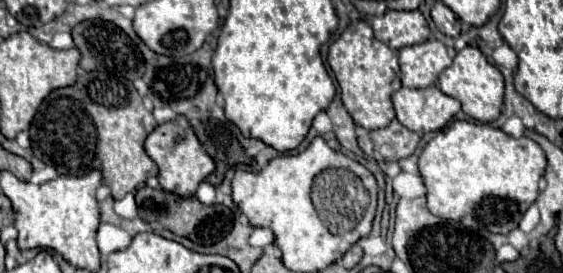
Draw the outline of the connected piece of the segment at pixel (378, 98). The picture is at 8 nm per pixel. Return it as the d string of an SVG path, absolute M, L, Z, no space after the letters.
M364 19L352 21L344 29L344 33L328 47L326 59L342 87L342 103L358 125L364 129L380 129L396 117L390 95L400 89L398 51L386 47L382 41L376 41L372 27Z

